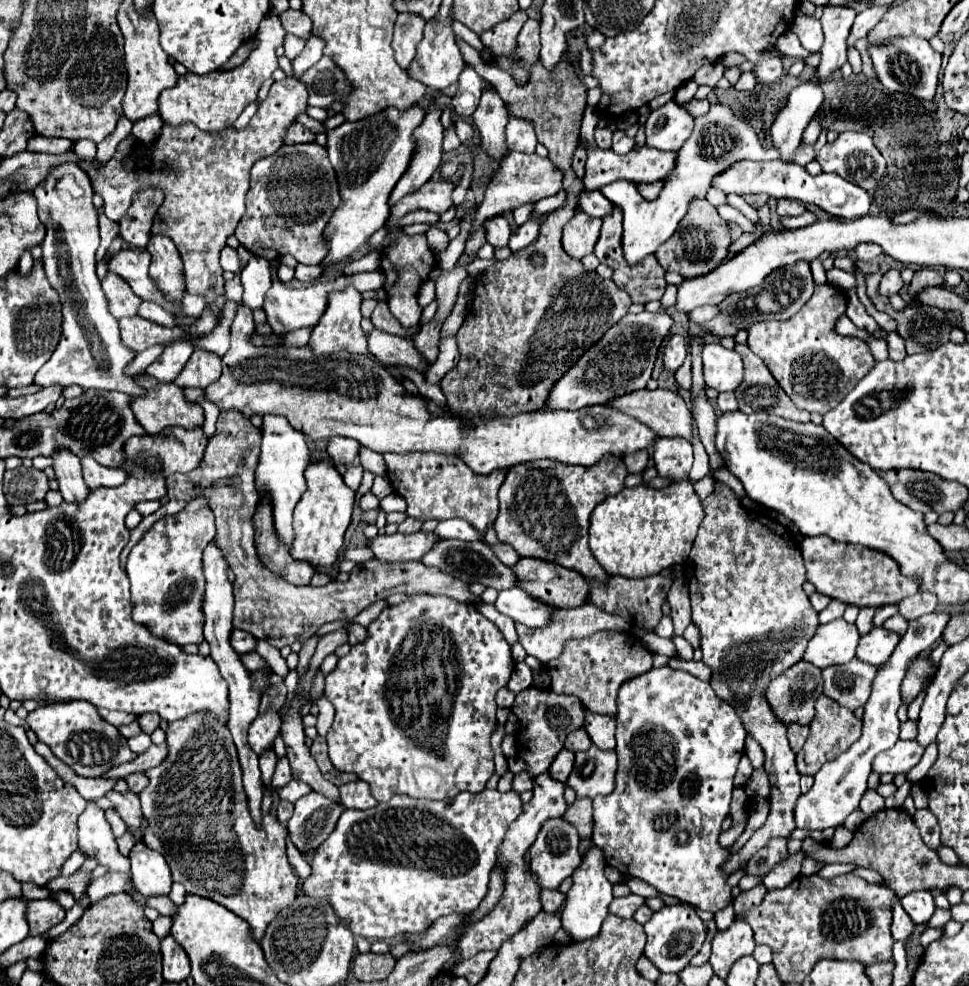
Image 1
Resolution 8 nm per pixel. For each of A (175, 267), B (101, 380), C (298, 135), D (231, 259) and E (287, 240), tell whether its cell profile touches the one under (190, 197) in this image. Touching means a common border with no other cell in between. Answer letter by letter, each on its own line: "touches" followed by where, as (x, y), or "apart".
A: touches (177, 252)
B: touches (87, 174)
C: touches (284, 131)
D: touches (219, 259)
E: touches (249, 185)

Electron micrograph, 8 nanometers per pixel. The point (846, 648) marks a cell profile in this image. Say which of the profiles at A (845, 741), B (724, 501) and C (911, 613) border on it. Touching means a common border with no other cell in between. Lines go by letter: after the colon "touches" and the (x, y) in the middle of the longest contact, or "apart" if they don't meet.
A: apart
B: touches (809, 641)
C: apart

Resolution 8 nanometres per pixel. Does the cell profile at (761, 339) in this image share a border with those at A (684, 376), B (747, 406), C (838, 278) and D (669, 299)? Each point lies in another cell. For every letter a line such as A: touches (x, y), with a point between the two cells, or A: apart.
A: apart
B: touches (776, 379)
C: touches (835, 287)
D: apart

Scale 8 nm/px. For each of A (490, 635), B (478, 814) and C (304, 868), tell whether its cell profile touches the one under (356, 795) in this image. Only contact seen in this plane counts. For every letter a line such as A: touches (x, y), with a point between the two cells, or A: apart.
A: touches (369, 789)
B: touches (361, 809)
C: apart

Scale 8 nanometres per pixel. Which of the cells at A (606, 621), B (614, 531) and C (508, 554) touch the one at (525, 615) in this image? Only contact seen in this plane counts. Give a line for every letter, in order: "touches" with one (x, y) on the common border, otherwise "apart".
A: touches (535, 627)
B: apart
C: apart

